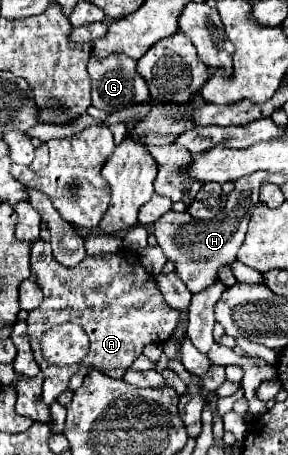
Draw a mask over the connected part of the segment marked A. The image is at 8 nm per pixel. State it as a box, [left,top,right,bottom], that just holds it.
[27,240,181,404]

